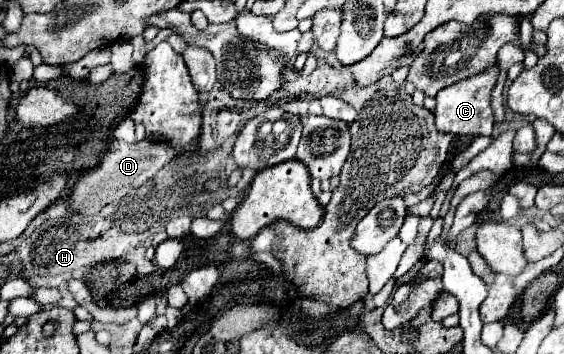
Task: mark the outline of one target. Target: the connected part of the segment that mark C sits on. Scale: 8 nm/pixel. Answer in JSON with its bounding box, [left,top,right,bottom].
[436,63,500,135]

